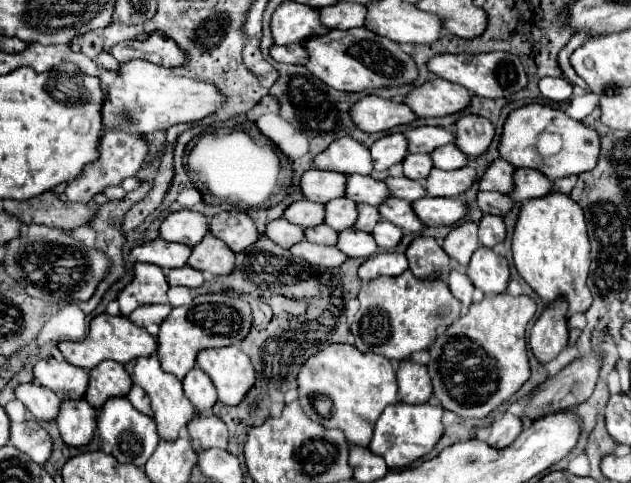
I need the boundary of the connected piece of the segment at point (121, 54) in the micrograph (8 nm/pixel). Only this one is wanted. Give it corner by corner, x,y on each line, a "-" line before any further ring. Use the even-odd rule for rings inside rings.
153,31
147,39
127,39
109,49
109,53
117,61
129,61
133,57
163,65
163,67
179,67
183,63
183,51
161,31

